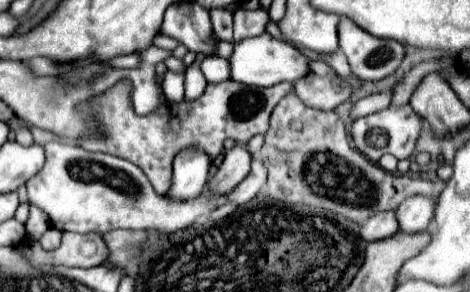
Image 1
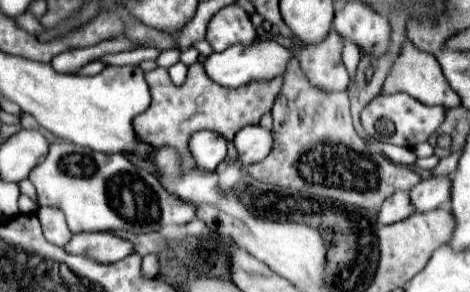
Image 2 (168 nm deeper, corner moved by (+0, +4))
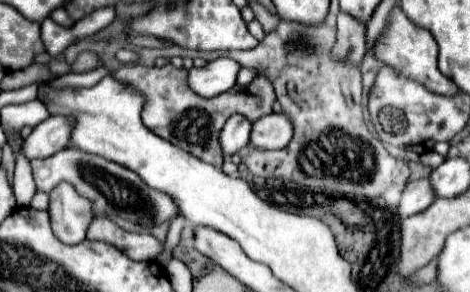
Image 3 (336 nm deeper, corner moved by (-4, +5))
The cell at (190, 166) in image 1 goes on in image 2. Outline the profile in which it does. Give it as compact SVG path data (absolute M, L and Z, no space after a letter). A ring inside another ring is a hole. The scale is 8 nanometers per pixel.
M194 132L188 140L188 148L196 160L196 168L214 172L216 166L226 158L226 140L216 132Z

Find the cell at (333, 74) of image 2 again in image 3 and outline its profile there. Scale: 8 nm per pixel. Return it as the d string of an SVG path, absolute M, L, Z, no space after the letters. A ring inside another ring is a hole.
M340 11L338 15L338 41L332 49L336 59L360 63L366 53L366 23Z

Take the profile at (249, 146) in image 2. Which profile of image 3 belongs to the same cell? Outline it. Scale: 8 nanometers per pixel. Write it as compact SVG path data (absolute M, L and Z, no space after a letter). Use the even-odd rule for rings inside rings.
M270 113L252 125L250 143L260 149L284 149L294 135L292 121L286 113Z

